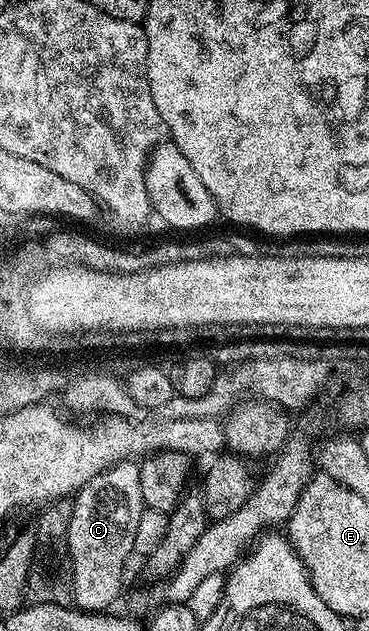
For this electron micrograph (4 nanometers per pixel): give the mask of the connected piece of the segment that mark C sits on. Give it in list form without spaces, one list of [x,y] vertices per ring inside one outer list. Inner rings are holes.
[[[126,460],[107,468],[78,490],[72,525],[73,554],[76,558],[76,581],[72,605],[86,612],[105,612],[117,602],[125,582],[125,565],[133,554],[139,516],[146,506],[140,487],[140,465]]]

